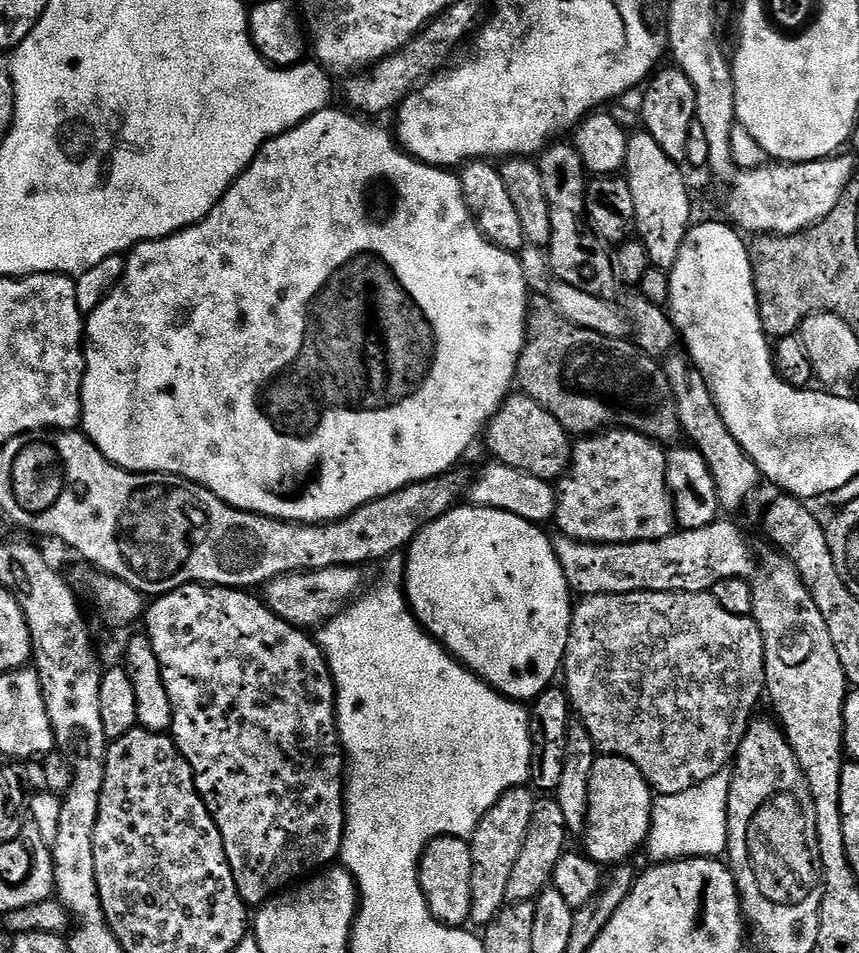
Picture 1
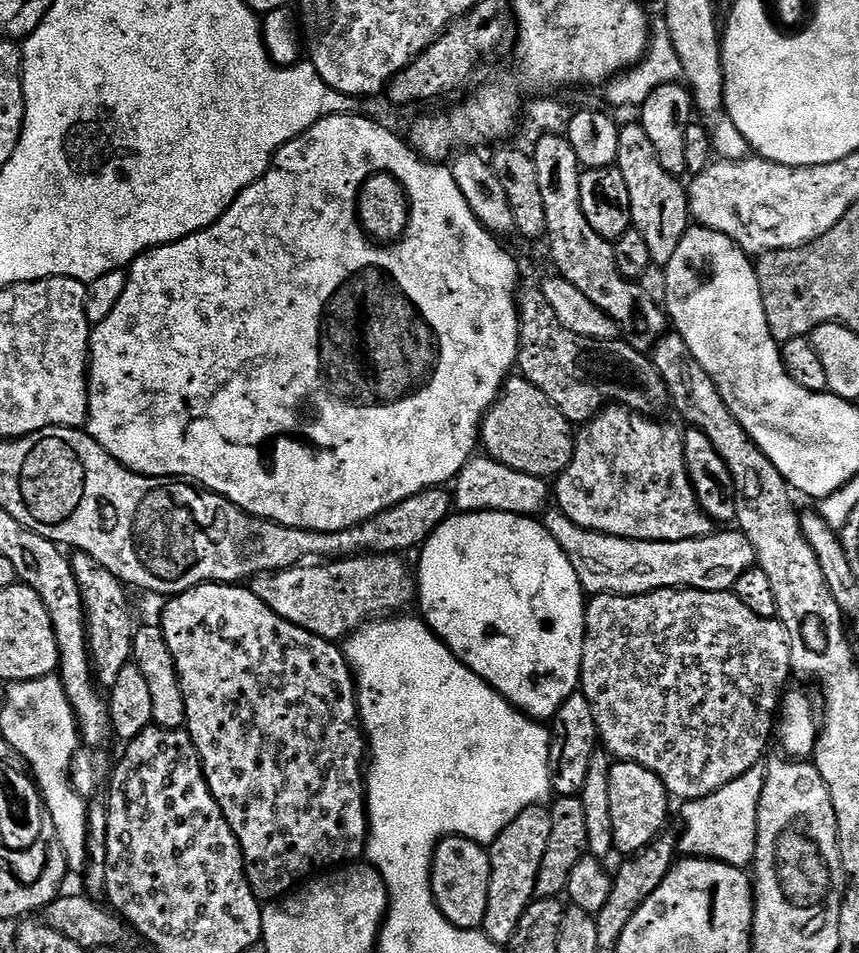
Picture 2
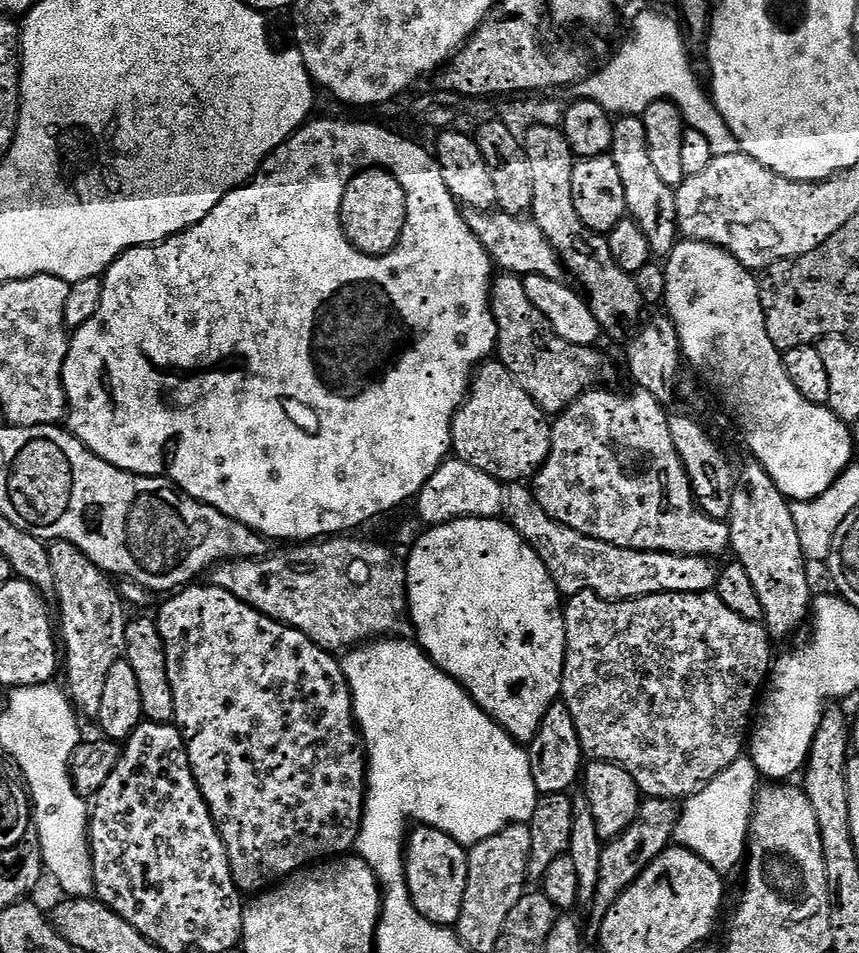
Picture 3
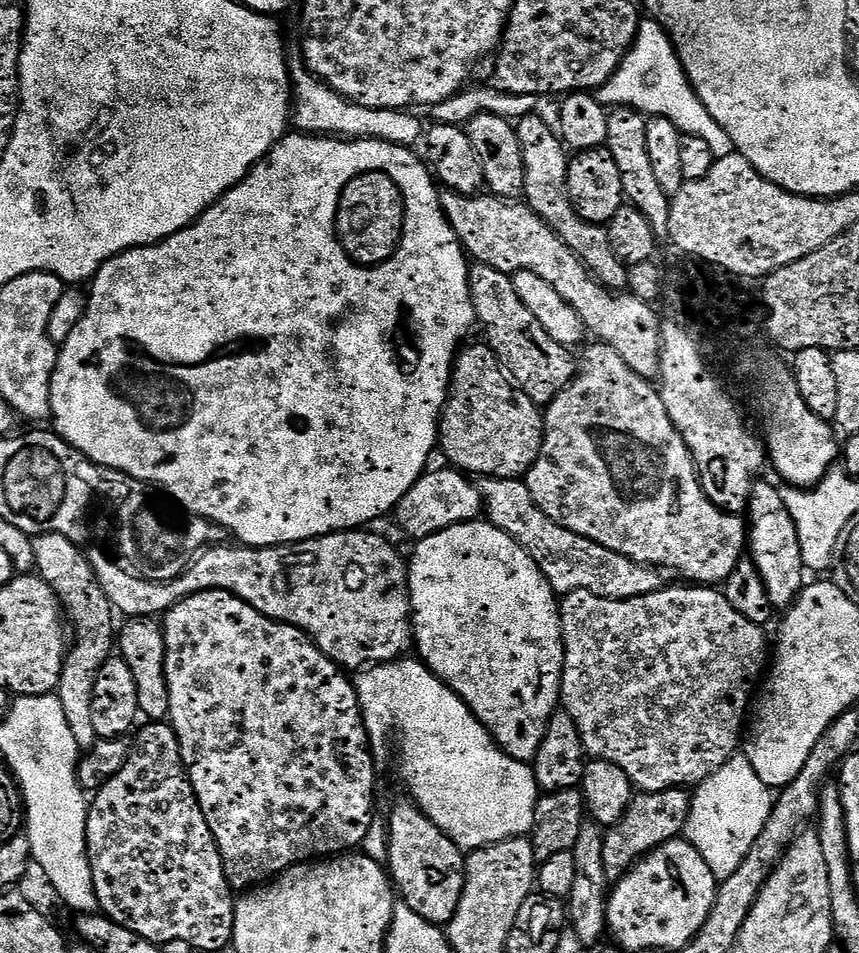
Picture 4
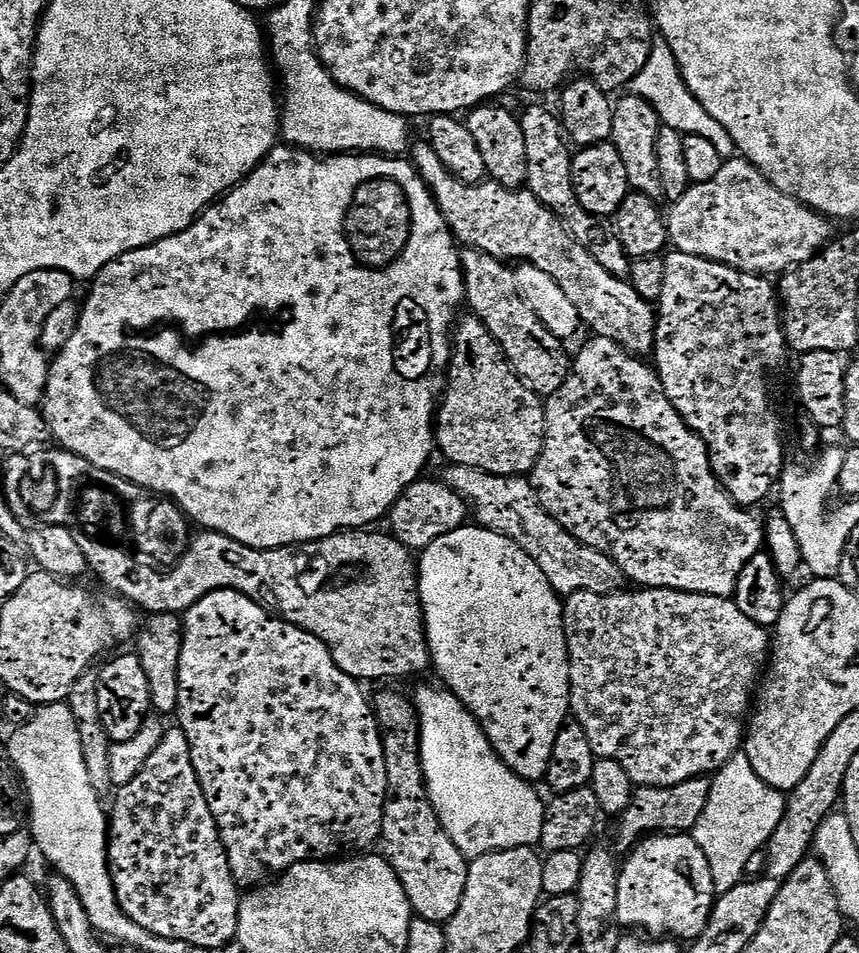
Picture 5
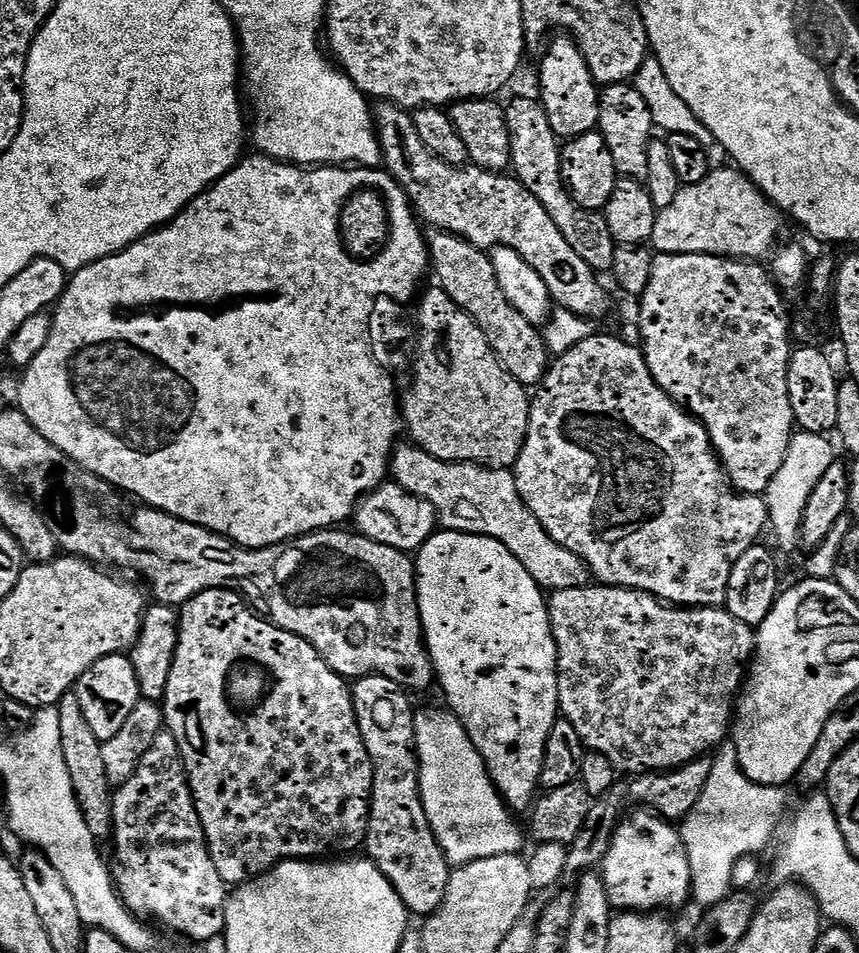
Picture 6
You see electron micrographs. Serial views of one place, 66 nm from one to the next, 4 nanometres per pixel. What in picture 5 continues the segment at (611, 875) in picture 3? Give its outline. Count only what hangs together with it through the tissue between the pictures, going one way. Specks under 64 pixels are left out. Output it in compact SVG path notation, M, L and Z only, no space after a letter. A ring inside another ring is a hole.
M704 778L683 780L669 788L641 788L637 787L630 798L629 806L619 815L616 838L613 842L615 849L622 854L632 850L646 835L661 832L686 832L696 824L696 817L704 809L708 797L709 781Z

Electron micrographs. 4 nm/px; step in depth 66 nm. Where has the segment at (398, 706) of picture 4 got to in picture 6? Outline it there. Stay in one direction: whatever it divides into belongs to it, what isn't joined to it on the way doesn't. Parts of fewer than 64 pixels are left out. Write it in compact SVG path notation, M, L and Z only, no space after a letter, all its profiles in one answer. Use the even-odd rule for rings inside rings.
M452 714L447 715L434 717L432 736L421 735L418 740L420 787L440 845L444 847L449 861L456 866L463 866L482 858L494 858L498 854L519 853L520 847L524 844L524 836L520 833L515 818L511 816L513 813L493 781L492 773L480 753L477 741L470 735L463 720Z

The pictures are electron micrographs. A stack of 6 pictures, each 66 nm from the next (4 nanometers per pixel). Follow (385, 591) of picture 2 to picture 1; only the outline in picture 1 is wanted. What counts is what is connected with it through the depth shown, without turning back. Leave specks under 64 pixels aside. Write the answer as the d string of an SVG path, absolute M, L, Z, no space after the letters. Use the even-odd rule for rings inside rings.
M356 566L319 568L316 572L287 572L263 585L262 599L278 618L295 624L301 630L312 630L312 627L315 629L344 611L349 601L361 591L360 572Z

